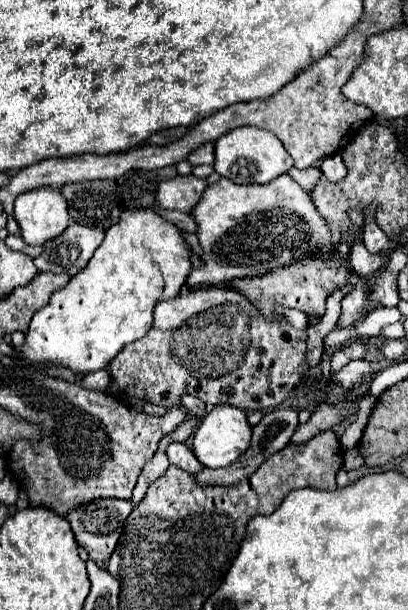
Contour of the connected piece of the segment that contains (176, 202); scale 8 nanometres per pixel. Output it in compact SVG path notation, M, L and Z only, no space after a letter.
M193 174L175 176L171 180L161 182L157 192L157 204L165 210L191 212L199 204L205 188L207 188L207 180L195 178Z

